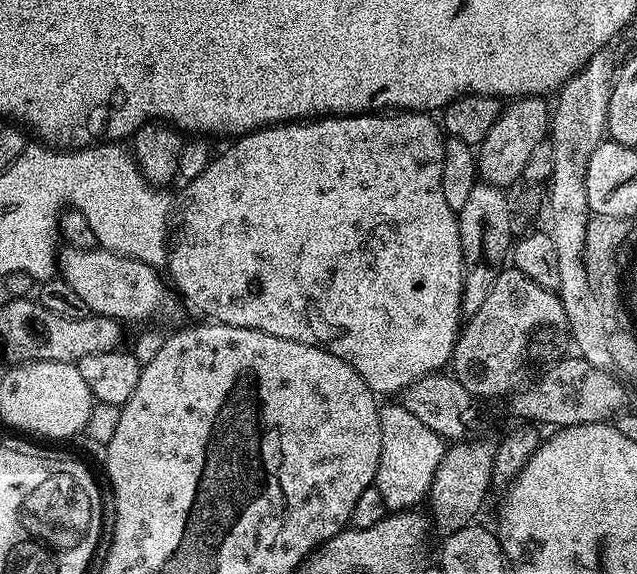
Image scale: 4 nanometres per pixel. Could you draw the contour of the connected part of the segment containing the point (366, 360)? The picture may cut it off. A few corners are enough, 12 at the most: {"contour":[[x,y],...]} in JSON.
{"contour":[[427,113],[238,136],[173,207],[208,320],[395,397],[463,314]]}

